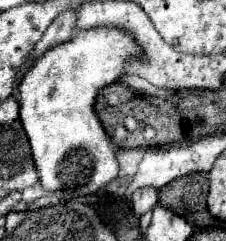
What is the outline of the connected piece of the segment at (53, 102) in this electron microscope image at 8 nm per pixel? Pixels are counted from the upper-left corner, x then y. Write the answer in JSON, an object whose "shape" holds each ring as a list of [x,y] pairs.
{"shape":[[[88,29],[44,53],[20,81],[20,121],[32,147],[40,185],[48,193],[90,195],[118,177],[110,139],[94,113],[98,91],[126,73],[124,63],[138,55],[136,43],[120,29]]]}

